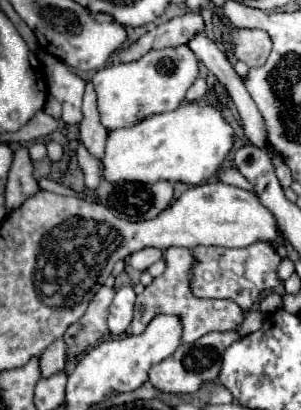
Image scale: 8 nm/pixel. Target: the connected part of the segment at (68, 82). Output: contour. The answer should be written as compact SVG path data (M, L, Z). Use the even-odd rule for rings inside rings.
M41 53L41 63L45 67L49 93L63 105L61 119L65 123L79 123L85 81L75 73L71 73L57 57L49 53Z

